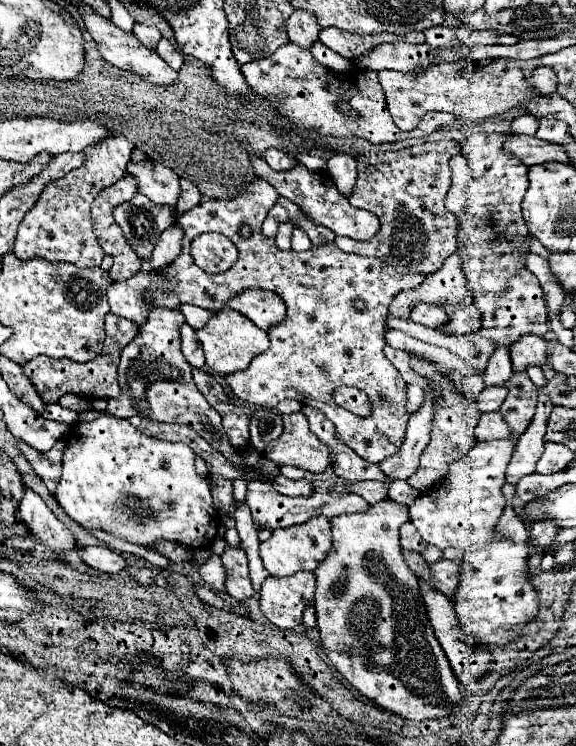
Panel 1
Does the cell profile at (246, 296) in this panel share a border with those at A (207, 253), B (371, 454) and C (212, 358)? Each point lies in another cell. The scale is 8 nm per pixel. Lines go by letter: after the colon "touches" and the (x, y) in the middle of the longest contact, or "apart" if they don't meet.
A: apart
B: touches (267, 290)
C: touches (246, 317)

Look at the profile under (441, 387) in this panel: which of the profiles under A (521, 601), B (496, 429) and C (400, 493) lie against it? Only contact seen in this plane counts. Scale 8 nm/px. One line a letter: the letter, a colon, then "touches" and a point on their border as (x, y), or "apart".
A: touches (447, 469)
B: touches (476, 427)
C: touches (413, 487)

